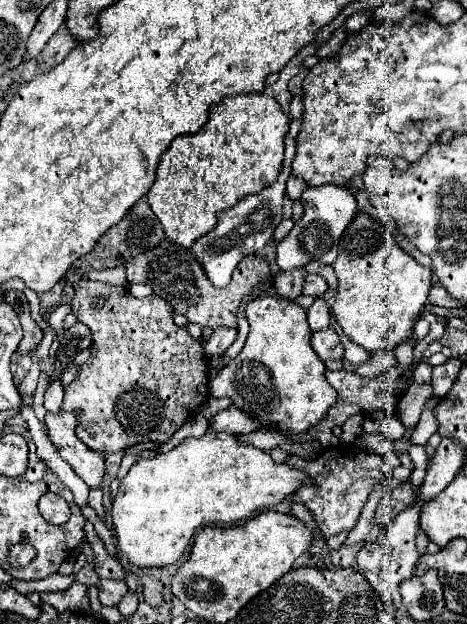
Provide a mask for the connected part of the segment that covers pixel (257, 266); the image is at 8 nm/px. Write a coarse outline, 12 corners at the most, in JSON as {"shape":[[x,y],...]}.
{"shape":[[170,241],[130,259],[150,285],[200,327],[238,329],[236,311],[268,261],[248,255],[216,289],[188,249]]}

